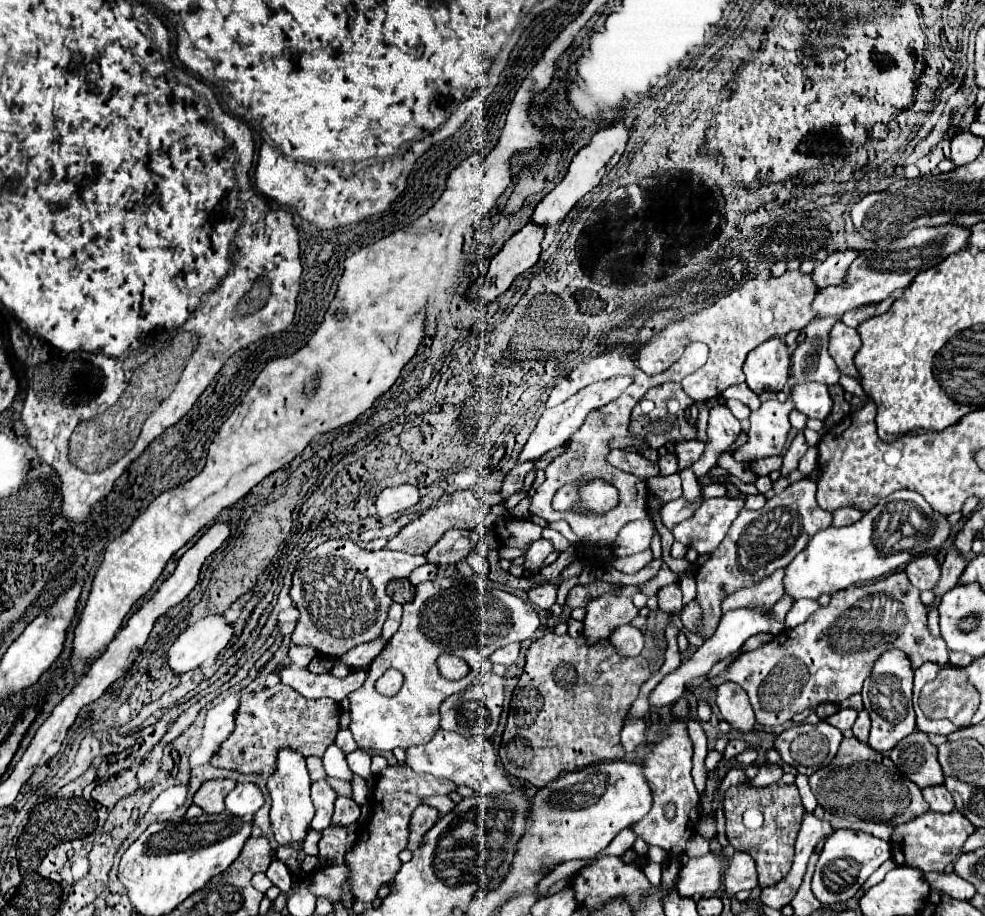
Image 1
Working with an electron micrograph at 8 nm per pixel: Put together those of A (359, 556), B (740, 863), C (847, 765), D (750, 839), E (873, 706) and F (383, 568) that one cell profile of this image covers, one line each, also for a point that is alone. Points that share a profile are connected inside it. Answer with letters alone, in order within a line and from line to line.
A F
B
C
D
E

